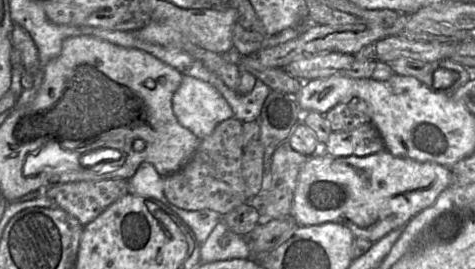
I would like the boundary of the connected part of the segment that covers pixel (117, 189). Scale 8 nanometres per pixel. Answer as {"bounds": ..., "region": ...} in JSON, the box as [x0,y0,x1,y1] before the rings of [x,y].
{"bounds":[43,180,128,226],"region":[[[128,180],[69,182],[51,186],[43,193],[53,200],[56,207],[85,226],[114,202],[128,194]]]}

